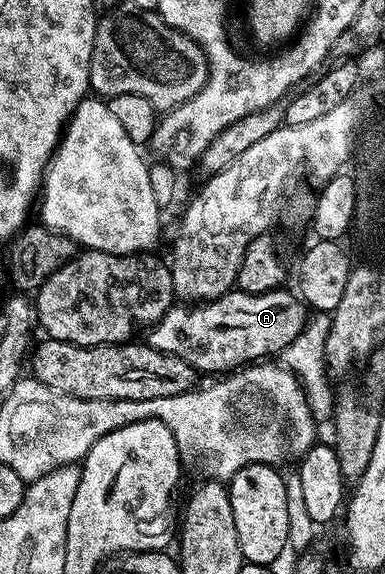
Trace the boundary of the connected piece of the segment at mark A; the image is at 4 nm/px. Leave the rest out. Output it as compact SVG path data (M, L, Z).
M234 288L228 290L223 296L211 299L209 302L200 304L174 304L155 325L148 327L147 335L149 334L149 338L147 338L147 344L164 354L179 356L179 360L185 360L187 364L191 364L194 370L200 372L202 375L213 374L209 376L224 376L246 364L253 364L258 360L272 359L274 356L280 355L281 351L287 348L287 344L291 344L291 340L295 340L295 336L299 336L299 332L305 327L307 321L307 307L305 303L301 301L296 293L290 292L288 294L286 290L285 288L280 288L267 291L265 294L248 294L238 288Z

